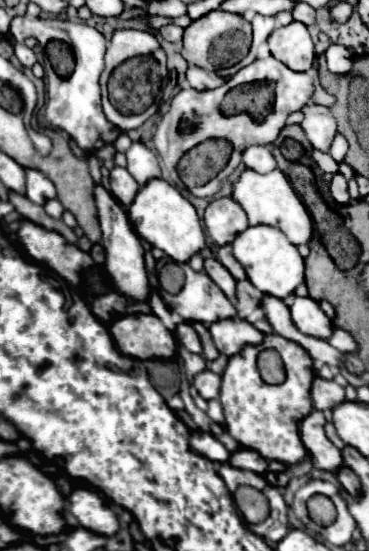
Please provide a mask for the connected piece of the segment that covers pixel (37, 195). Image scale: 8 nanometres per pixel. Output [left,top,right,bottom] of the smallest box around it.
[26,169,56,205]

